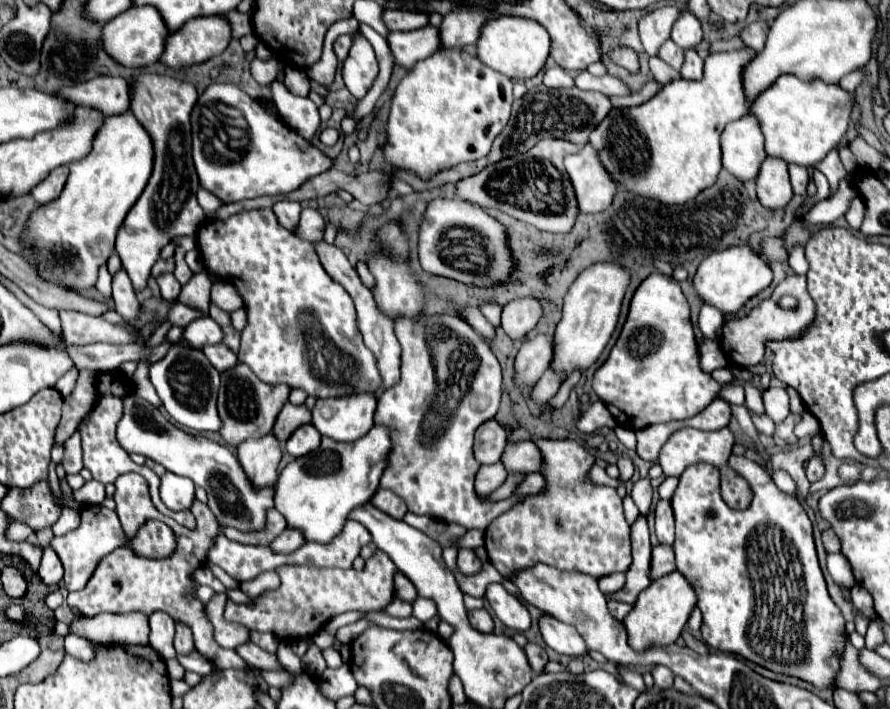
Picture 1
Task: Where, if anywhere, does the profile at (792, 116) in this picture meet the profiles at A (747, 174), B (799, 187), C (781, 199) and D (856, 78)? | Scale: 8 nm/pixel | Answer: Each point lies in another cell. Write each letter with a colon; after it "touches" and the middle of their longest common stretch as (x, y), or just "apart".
A: touches (761, 133)
B: touches (799, 165)
C: touches (779, 159)
D: touches (843, 89)

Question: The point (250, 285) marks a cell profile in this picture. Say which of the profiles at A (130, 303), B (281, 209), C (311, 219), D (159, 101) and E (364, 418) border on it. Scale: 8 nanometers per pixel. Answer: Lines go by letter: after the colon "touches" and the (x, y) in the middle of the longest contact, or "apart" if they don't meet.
A: apart
B: touches (280, 223)
C: touches (304, 239)
D: touches (199, 226)
E: touches (348, 395)

